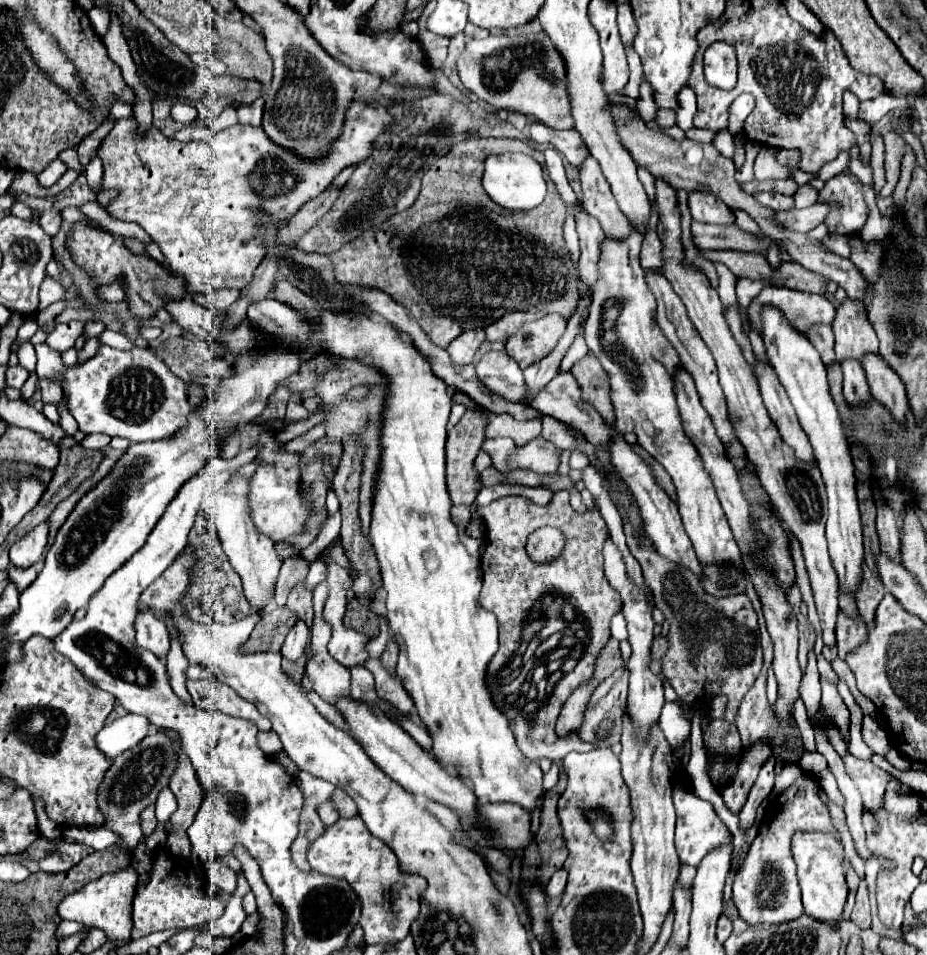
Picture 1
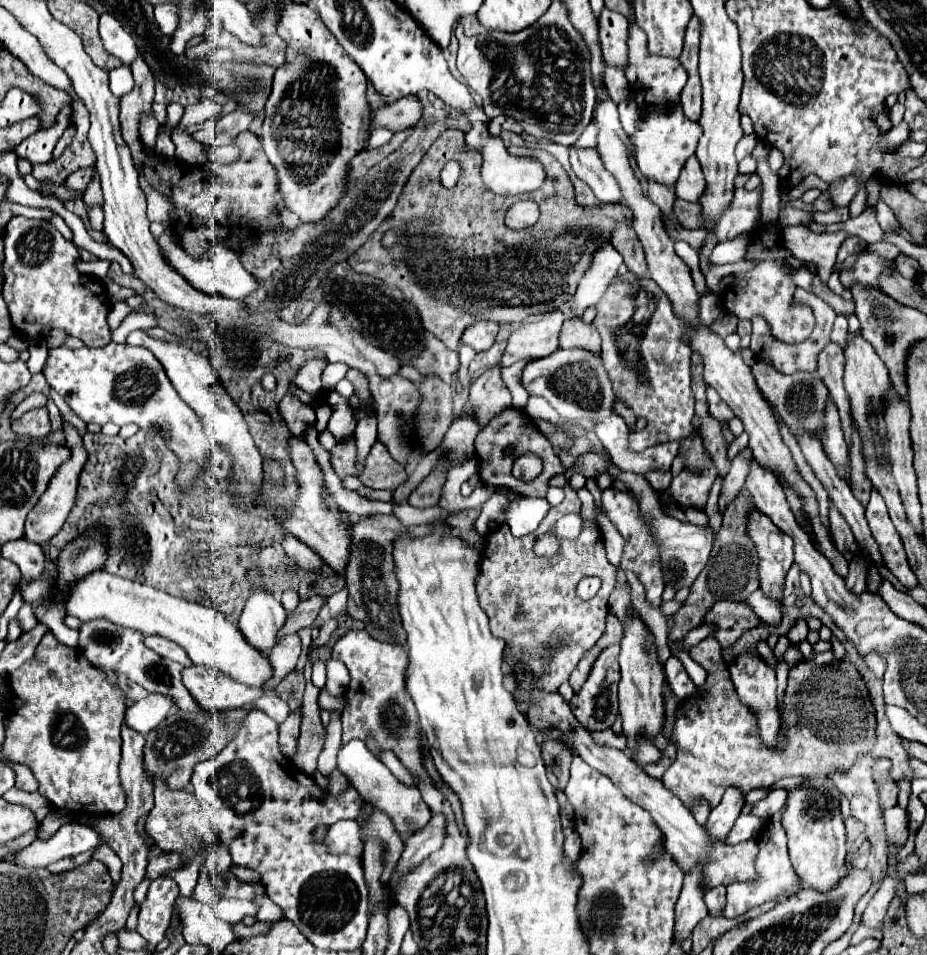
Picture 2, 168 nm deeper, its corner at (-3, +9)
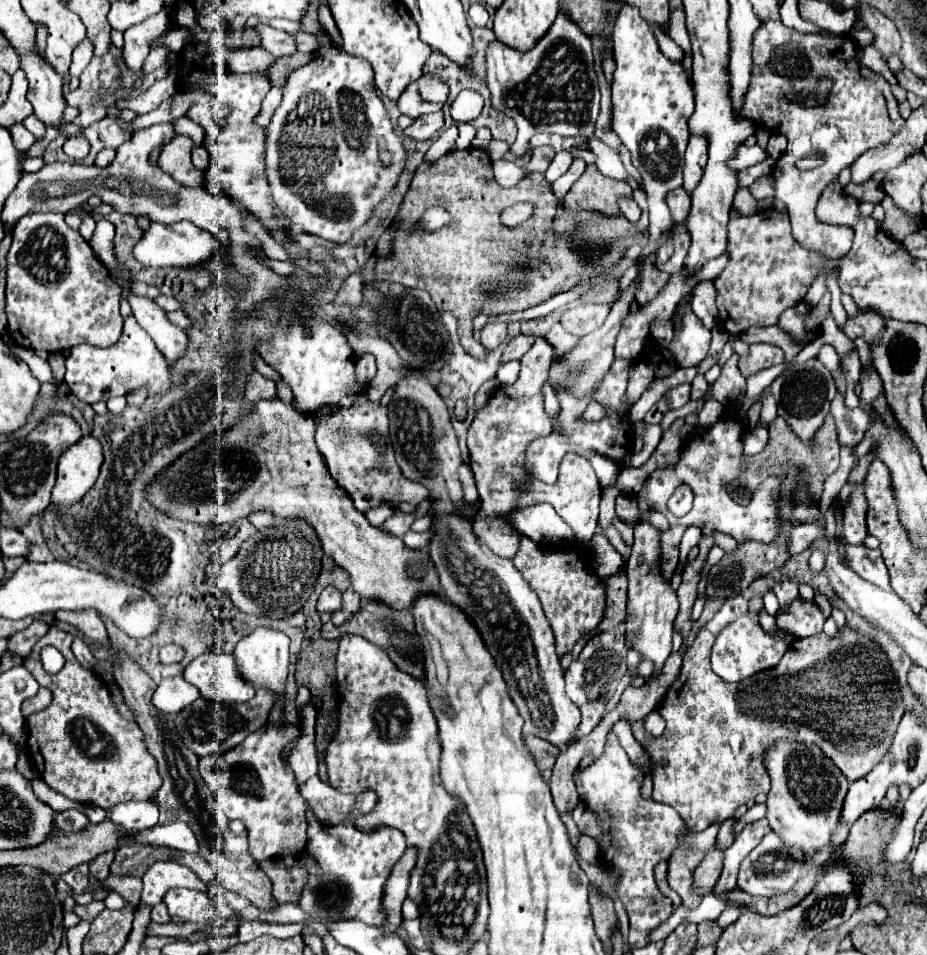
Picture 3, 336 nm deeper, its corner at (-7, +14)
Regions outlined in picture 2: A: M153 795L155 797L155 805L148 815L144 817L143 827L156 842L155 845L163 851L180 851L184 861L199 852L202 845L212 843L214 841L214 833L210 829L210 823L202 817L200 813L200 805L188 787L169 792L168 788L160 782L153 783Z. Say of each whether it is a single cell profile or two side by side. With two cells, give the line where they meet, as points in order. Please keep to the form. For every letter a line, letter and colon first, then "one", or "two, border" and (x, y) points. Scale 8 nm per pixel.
A: one

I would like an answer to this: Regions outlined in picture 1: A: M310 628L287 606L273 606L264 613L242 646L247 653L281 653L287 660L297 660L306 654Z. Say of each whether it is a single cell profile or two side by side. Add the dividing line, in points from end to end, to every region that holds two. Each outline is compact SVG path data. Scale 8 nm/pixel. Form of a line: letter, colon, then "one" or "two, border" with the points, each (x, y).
A: two, border (300, 619), (282, 641), (280, 652)

